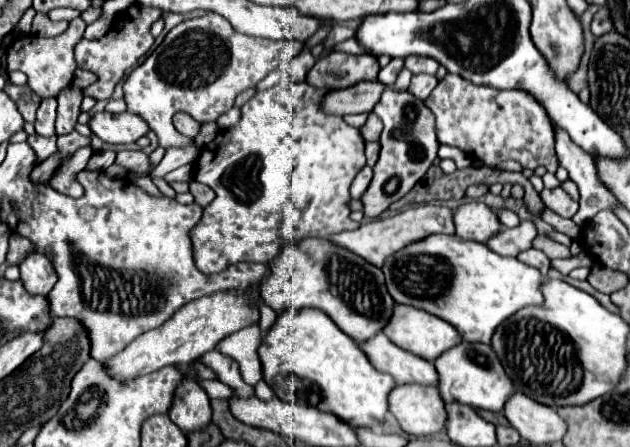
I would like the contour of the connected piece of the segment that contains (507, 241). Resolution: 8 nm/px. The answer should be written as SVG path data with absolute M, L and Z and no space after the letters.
M521 220L515 228L503 228L495 236L487 240L487 246L501 256L517 256L519 252L531 248L533 238L537 236L537 228L531 220Z

